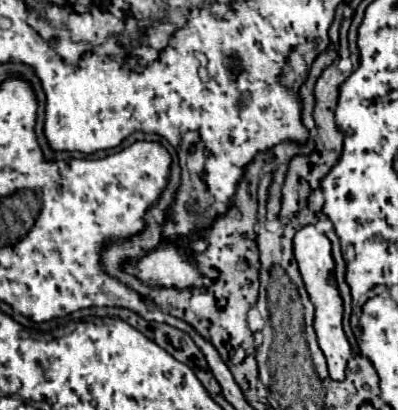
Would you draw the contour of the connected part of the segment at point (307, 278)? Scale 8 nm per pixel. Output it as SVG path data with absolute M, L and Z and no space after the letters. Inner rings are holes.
M303 226L301 230L297 230L297 234L293 236L293 252L295 252L295 260L301 272L301 278L305 282L305 290L315 306L315 334L319 340L319 348L325 354L327 366L329 366L329 376L331 380L343 380L345 378L345 366L347 360L351 356L351 346L345 338L341 320L343 320L343 302L341 296L337 292L335 286L335 278L333 278L333 256L331 256L331 242L327 240L325 234L317 232L315 226Z

